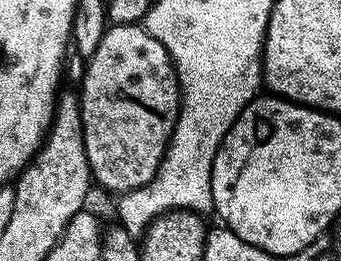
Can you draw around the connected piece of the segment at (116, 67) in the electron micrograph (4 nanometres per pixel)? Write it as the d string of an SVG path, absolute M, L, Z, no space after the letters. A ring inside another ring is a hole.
M141 24L136 26L110 25L105 31L103 40L99 40L99 48L95 48L95 52L87 59L84 66L85 75L81 78L79 101L81 104L81 119L83 120L83 144L89 161L89 173L96 185L98 182L103 189L114 190L114 195L120 196L126 194L128 190L134 190L151 181L163 160L165 149L169 147L169 137L173 134L173 129L177 123L177 115L181 109L181 92L177 85L177 71L173 68L173 61L169 58L167 48L163 48L163 44L159 44L159 40L155 40L155 36L148 34L144 25Z

